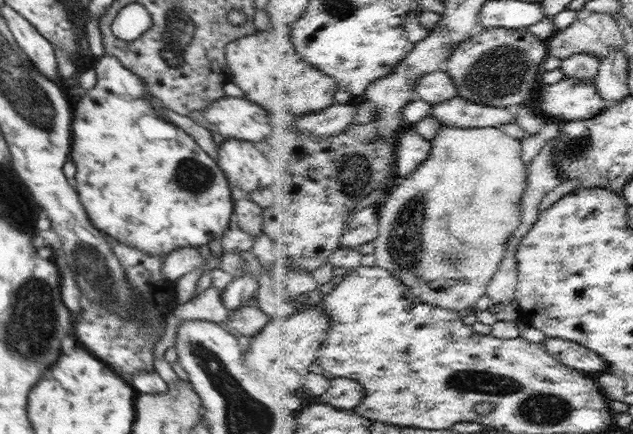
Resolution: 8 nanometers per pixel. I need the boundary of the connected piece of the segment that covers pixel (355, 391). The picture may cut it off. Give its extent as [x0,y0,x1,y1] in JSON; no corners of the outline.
[324,377,368,411]

